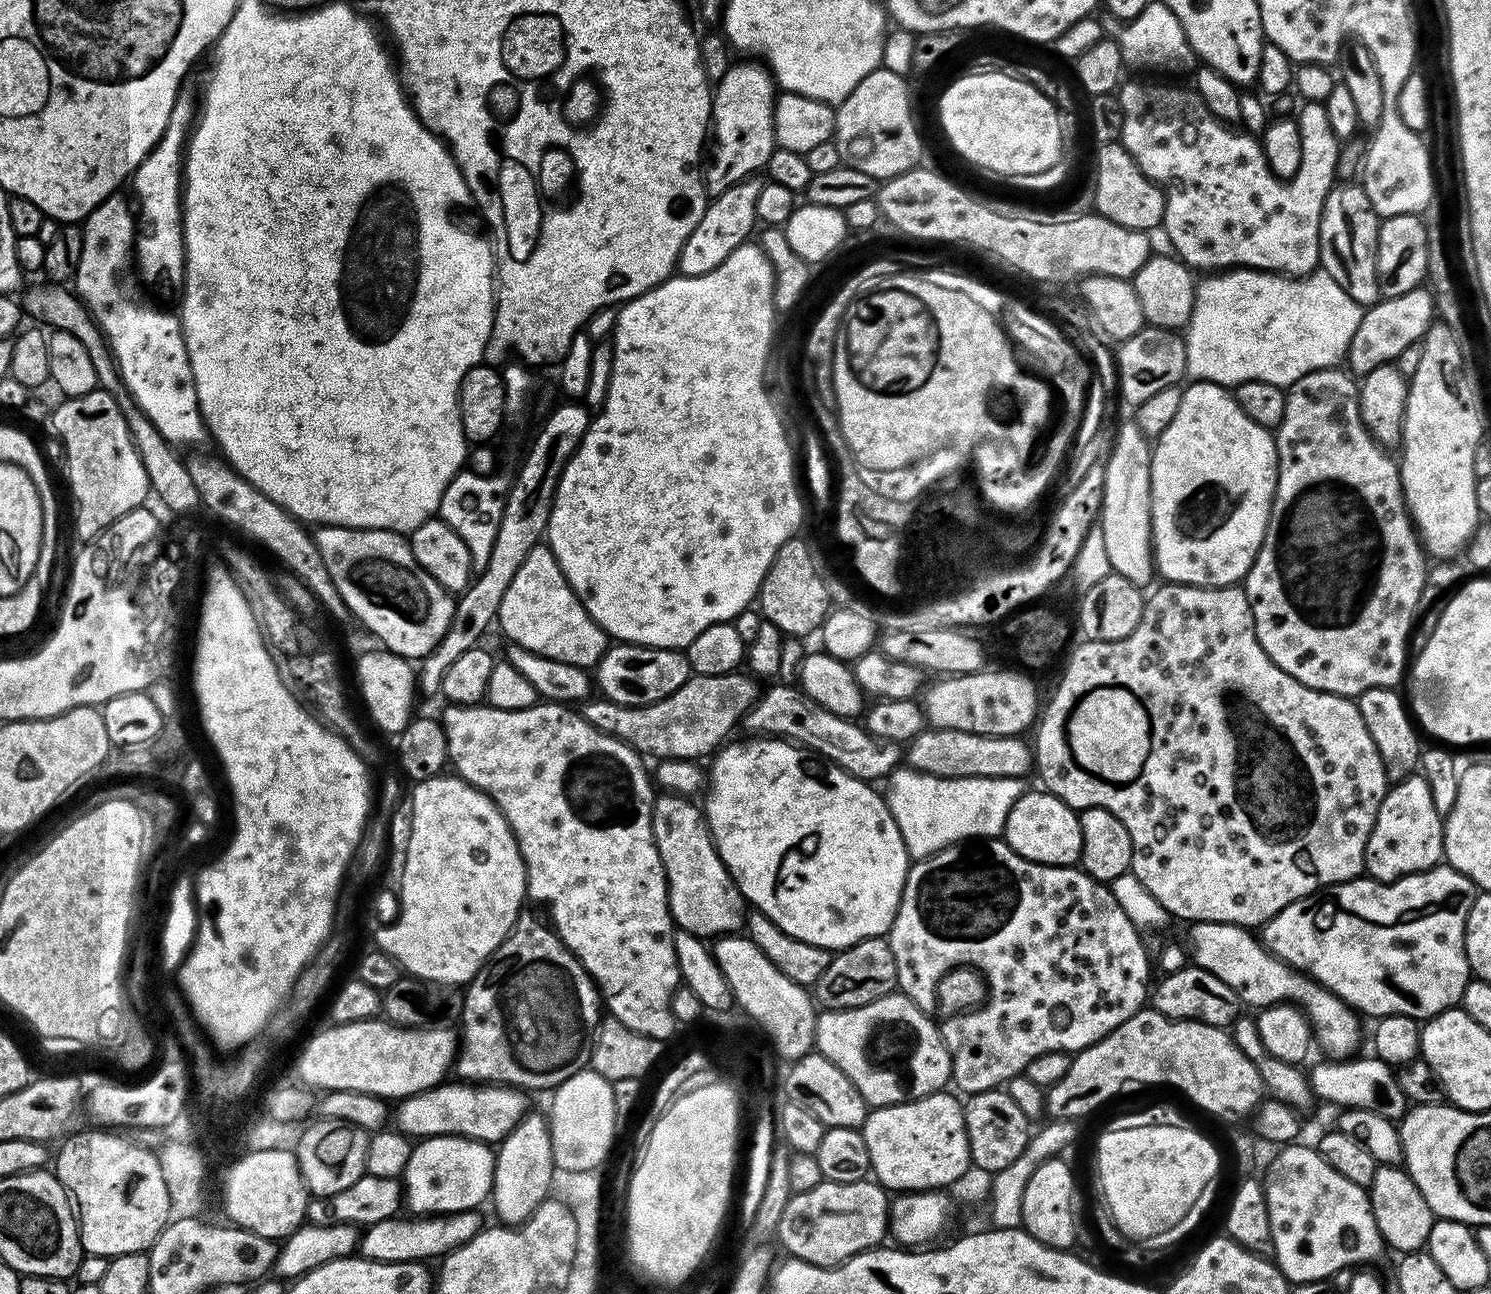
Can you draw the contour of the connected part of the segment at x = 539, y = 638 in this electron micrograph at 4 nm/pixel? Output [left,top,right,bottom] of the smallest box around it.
[498,542,610,670]

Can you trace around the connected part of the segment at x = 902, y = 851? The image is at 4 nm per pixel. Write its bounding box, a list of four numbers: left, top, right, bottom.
[702,735,910,950]

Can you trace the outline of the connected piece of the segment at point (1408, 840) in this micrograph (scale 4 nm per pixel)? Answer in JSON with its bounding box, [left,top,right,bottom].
[1364,774,1444,882]

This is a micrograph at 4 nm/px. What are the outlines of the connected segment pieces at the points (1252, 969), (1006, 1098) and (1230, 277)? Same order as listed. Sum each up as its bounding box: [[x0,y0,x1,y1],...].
[[1189,921,1360,1059],[964,1090,1030,1174],[1183,266,1362,389]]

